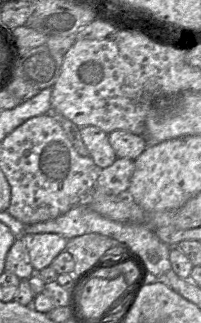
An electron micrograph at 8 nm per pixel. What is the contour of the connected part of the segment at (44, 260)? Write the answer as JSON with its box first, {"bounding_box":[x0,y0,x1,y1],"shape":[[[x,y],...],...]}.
{"bounding_box":[20,233,67,272],"shape":[[[23,233],[20,237],[24,243],[27,257],[35,272],[51,265],[55,257],[66,249],[67,239],[56,233]]]}

